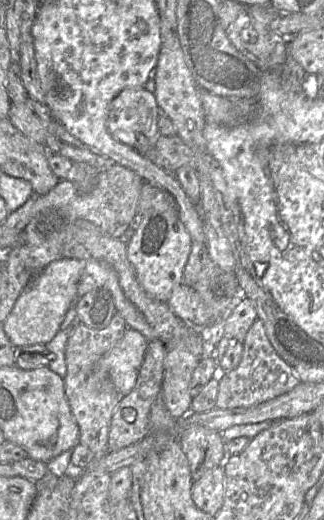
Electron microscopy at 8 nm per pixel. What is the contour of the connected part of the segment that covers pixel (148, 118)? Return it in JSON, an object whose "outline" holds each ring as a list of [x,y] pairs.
{"outline":[[[149,87],[125,88],[112,100],[107,119],[107,128],[113,138],[144,155],[160,136],[158,117],[160,109]]]}

